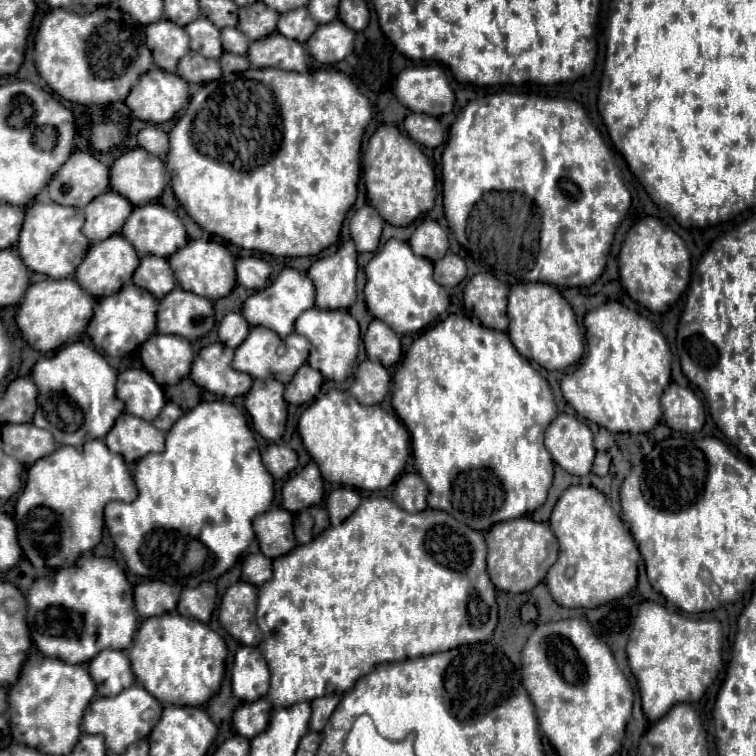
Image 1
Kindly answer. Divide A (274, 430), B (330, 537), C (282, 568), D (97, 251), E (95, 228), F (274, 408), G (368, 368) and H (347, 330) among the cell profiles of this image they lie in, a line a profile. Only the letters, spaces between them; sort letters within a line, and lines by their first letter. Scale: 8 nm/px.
A F
B C
D
E
G
H

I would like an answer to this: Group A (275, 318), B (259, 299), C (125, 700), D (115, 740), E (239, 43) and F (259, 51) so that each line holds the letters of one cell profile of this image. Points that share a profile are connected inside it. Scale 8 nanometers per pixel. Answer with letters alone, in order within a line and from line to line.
A B
C D
E
F

